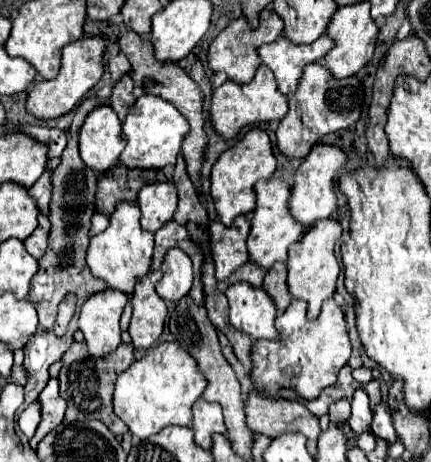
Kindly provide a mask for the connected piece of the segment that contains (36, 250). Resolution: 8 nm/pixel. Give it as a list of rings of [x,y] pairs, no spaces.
[[[39,215],[39,225],[37,225],[37,231],[33,231],[33,235],[31,235],[29,239],[25,239],[25,247],[27,247],[27,251],[29,251],[35,259],[41,259],[41,257],[45,255],[49,229],[51,229],[49,219],[47,219],[45,215]]]

